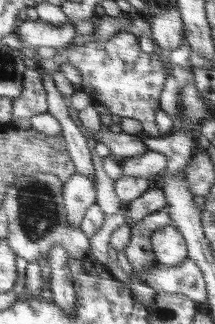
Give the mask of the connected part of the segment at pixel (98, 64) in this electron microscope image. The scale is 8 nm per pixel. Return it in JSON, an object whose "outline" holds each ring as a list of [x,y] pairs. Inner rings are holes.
{"outline":[[[127,32],[116,33],[108,41],[89,41],[80,47],[63,46],[57,50],[53,61],[58,66],[70,63],[82,74],[81,89],[91,97],[93,103],[104,105],[117,116],[137,120],[142,124],[145,135],[161,137],[155,123],[155,113],[160,106],[160,93],[167,73],[156,54],[141,51],[137,36]]]}

